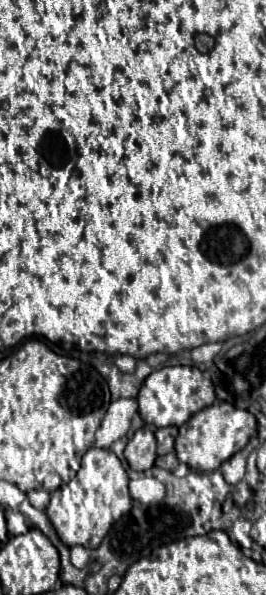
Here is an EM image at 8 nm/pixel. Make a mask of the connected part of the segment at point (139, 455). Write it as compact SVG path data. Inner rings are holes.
M149 426L139 428L135 436L129 440L125 448L125 458L129 466L137 472L145 472L153 468L157 458L157 440L155 440L155 432Z

